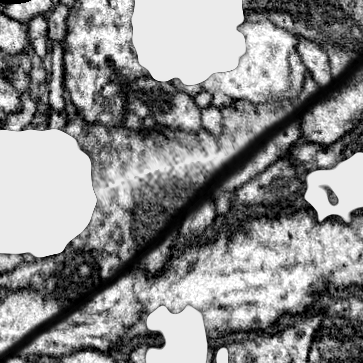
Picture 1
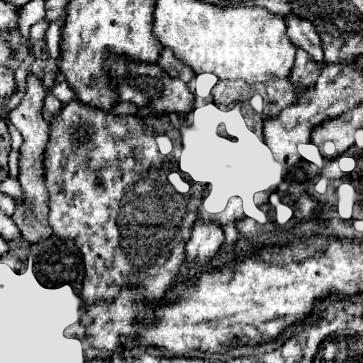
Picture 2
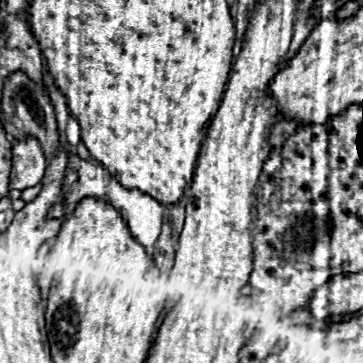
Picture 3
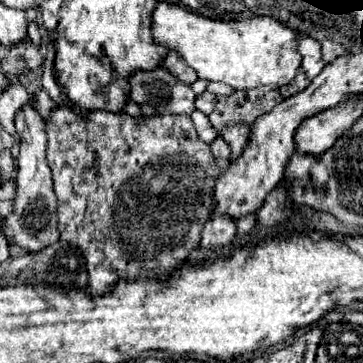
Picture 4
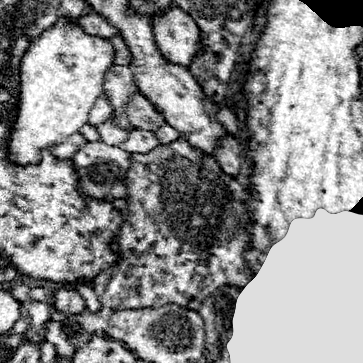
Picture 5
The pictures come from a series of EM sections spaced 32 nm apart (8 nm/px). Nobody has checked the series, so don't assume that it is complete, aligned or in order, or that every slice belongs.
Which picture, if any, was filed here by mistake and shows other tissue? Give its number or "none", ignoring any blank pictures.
3

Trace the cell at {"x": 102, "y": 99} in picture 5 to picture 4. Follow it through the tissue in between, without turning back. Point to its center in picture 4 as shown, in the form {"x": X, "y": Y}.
{"x": 219, "y": 89}

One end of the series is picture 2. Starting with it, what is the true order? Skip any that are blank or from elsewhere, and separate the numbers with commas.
2, 1, 4, 5

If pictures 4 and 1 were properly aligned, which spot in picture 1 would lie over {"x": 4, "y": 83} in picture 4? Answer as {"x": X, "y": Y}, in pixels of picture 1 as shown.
{"x": 11, "y": 102}

